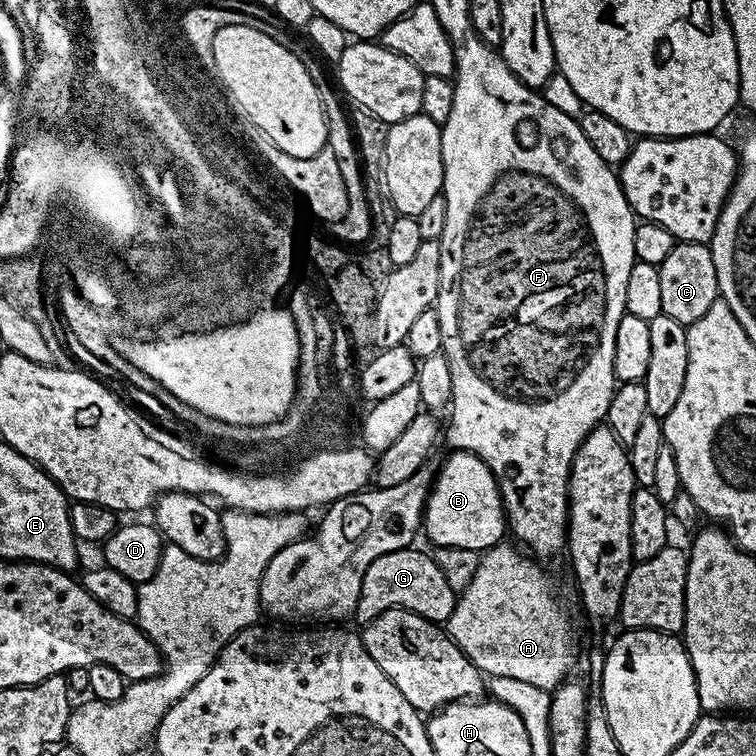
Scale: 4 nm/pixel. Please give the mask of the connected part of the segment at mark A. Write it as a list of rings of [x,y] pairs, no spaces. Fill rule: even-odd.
[[[501,542],[493,548],[489,548],[487,552],[479,557],[480,562],[464,592],[462,590],[459,593],[455,609],[448,621],[446,621],[444,628],[455,644],[458,645],[472,662],[474,662],[476,668],[486,676],[521,679],[522,682],[532,683],[533,686],[536,686],[539,689],[546,689],[552,692],[567,681],[567,678],[569,677],[567,675],[571,672],[576,662],[578,648],[576,646],[574,628],[567,612],[564,610],[556,596],[554,586],[549,576],[540,567],[535,566],[534,563],[536,562],[529,555],[526,555],[525,553],[522,553],[522,555],[507,544],[508,543],[506,542]]]

